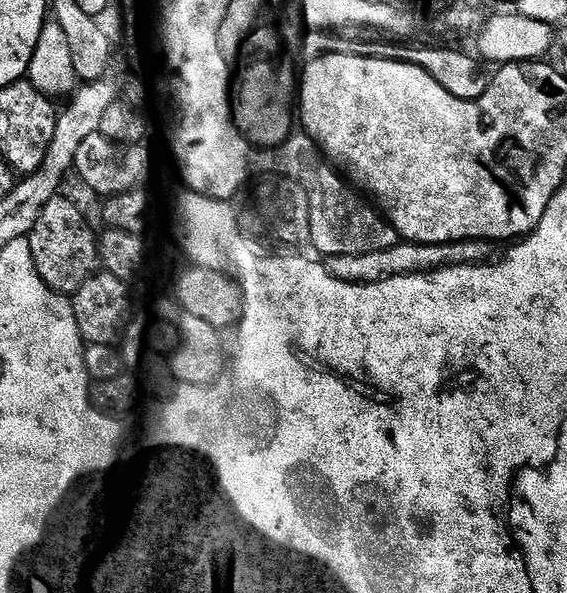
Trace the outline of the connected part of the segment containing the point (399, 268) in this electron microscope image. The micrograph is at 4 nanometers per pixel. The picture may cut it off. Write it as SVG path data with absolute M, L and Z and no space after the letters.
M402 240L388 252L372 252L364 256L335 254L329 259L328 265L330 271L345 282L384 282L389 278L405 274L431 274L434 270L443 270L449 266L476 266L491 261L495 257L494 250L496 250L495 243L489 240L441 242L440 244Z

